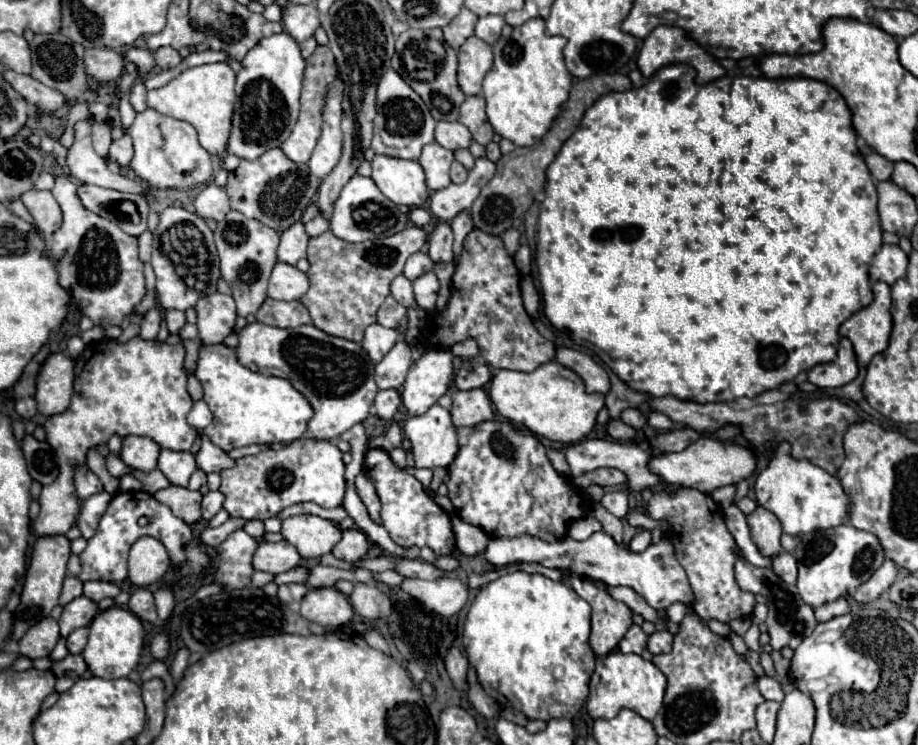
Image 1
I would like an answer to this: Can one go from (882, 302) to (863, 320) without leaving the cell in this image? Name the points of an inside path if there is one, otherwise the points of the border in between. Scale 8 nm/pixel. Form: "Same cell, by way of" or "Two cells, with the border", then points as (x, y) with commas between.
Same cell, by way of (874, 309)

